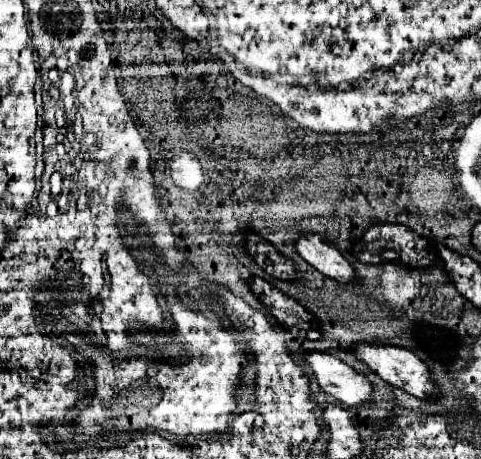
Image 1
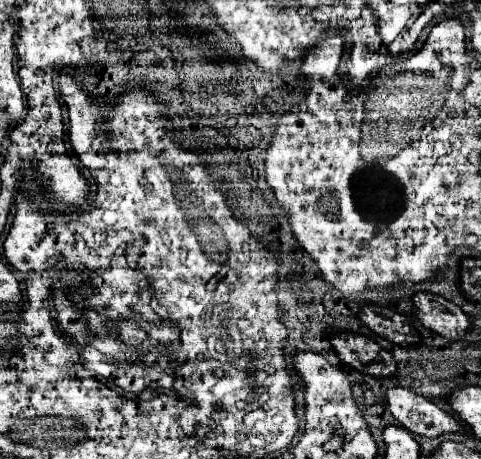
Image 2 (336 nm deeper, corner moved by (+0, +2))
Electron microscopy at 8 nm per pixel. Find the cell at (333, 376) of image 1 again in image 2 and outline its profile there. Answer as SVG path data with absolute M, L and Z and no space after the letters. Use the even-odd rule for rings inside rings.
M389 388L385 390L385 398L391 414L413 434L435 438L451 432L465 432L459 420L407 388Z

